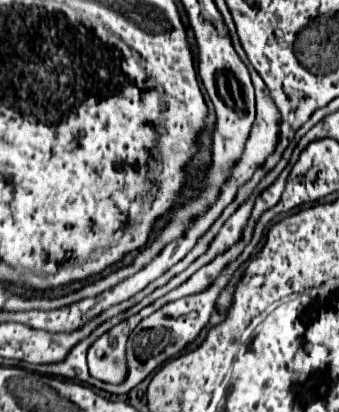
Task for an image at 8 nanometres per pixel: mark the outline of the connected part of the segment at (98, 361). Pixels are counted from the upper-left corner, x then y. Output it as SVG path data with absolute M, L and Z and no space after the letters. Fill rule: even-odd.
M144 307L140 313L132 315L130 319L118 323L108 333L100 335L88 349L88 369L90 375L106 381L106 383L120 383L126 377L126 357L124 347L130 331L148 317L150 311Z

